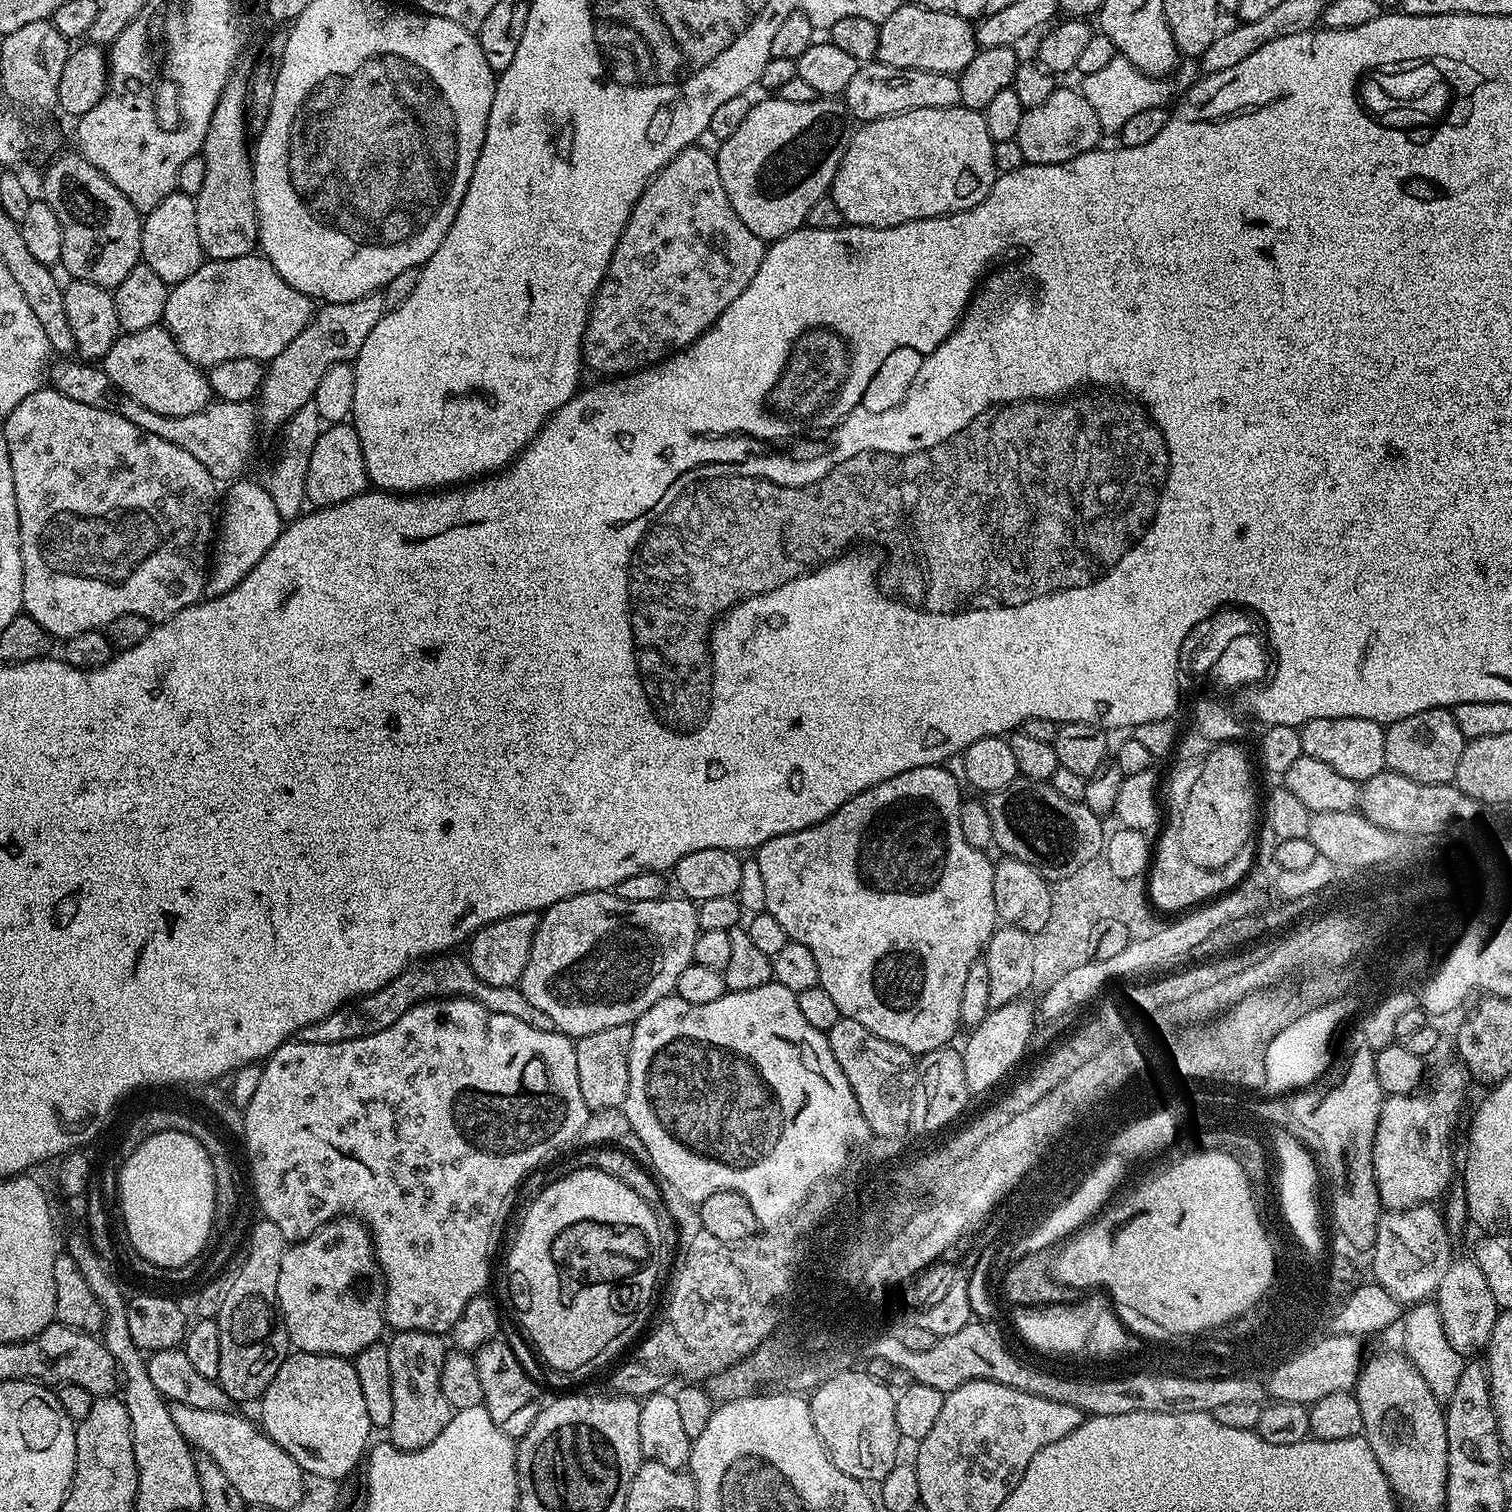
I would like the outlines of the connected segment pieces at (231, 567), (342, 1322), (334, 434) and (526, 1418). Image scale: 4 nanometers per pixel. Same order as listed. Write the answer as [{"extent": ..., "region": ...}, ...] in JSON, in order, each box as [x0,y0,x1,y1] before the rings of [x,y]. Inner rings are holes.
[{"extent":[206,479,282,597],"region":[[[237,479],[229,487],[233,488],[222,496],[222,511],[218,516],[219,532],[214,540],[214,555],[206,576],[206,592],[209,597],[221,596],[237,588],[246,574],[250,574],[250,570],[258,566],[270,546],[274,546],[282,531],[282,521],[269,489],[263,483],[255,484],[248,479]]]},{"extent":[276,1216,386,1358],"region":[[[351,1216],[336,1217],[310,1234],[310,1238],[285,1247],[282,1270],[278,1270],[276,1306],[288,1331],[289,1345],[301,1352],[317,1352],[319,1356],[355,1358],[386,1332],[381,1292],[382,1277],[372,1250],[372,1233]]]},{"extent":[305,422,369,509],"region":[[[348,422],[327,425],[310,452],[305,484],[307,503],[317,509],[333,508],[335,504],[359,496],[369,484],[366,462],[362,458],[362,442],[358,442],[356,429]]]},{"extent":[474,1338,541,1438],"region":[[[493,1338],[474,1353],[478,1382],[482,1382],[484,1408],[494,1418],[494,1426],[502,1430],[502,1434],[519,1438],[530,1430],[533,1418],[540,1411],[541,1401],[536,1401],[536,1384],[528,1377],[526,1369],[520,1365],[516,1352],[508,1344],[503,1344],[499,1338]]]}]

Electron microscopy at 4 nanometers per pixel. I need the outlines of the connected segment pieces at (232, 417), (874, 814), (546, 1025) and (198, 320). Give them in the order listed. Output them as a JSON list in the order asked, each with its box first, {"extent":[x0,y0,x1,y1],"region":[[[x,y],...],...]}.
[{"extent":[50,358,258,482],"region":[[[60,358],[57,361],[50,368],[50,384],[57,392],[66,394],[66,398],[74,398],[74,402],[82,402],[82,406],[94,406],[94,410],[116,412],[122,418],[134,422],[134,426],[150,434],[158,434],[158,438],[166,438],[166,442],[174,442],[174,446],[182,446],[186,454],[198,458],[198,462],[206,466],[212,479],[217,482],[232,482],[245,475],[244,467],[252,456],[258,429],[258,408],[253,401],[210,402],[202,410],[185,416],[154,414],[154,410],[146,410],[146,406],[134,402],[134,398],[114,386],[103,367],[76,358]]]},{"extent":[754,764,998,1054],"region":[[[927,764],[914,770],[906,770],[902,774],[894,774],[894,778],[886,778],[886,782],[878,782],[878,786],[850,798],[850,802],[846,802],[821,824],[782,834],[778,838],[770,838],[754,852],[758,870],[762,870],[762,883],[766,886],[766,911],[778,918],[789,940],[802,942],[802,946],[812,951],[818,961],[819,987],[824,988],[830,998],[834,998],[834,1006],[838,1006],[841,1017],[862,1022],[862,1026],[878,1034],[878,1038],[886,1038],[888,1042],[894,1042],[913,1054],[933,1052],[935,1048],[945,1047],[951,1041],[948,1039],[955,1034],[956,1028],[961,1027],[960,1007],[962,986],[966,986],[966,974],[970,974],[973,962],[981,959],[988,940],[998,927],[994,906],[993,861],[988,861],[987,851],[966,842],[962,826],[958,823],[962,803],[961,781],[956,781],[944,768],[947,767]]]},{"extent":[298,954,556,1044],"region":[[[437,954],[413,963],[405,972],[394,977],[385,988],[380,988],[377,992],[369,992],[366,996],[358,996],[341,1008],[335,1008],[326,1018],[303,1028],[298,1033],[299,1043],[329,1044],[366,1038],[398,1022],[398,1018],[406,1014],[406,1010],[410,1010],[415,1004],[437,998],[477,1000],[479,1004],[486,1006],[486,1010],[494,1014],[510,1014],[510,1018],[518,1018],[518,1022],[526,1022],[526,1026],[534,1026],[534,1030],[556,1031],[554,1021],[547,1014],[542,1014],[542,1010],[536,1009],[531,1002],[526,1002],[519,987],[499,988],[484,984],[476,977],[463,955],[452,955],[456,954]]]},{"extent":[162,254,314,370],"region":[[[253,254],[229,260],[205,259],[190,278],[171,285],[166,310],[162,321],[176,340],[176,345],[190,358],[190,362],[207,370],[218,362],[230,358],[254,358],[261,362],[273,360],[302,330],[306,330],[314,315],[314,301],[311,296],[302,294],[274,270],[271,262],[263,254]]]}]

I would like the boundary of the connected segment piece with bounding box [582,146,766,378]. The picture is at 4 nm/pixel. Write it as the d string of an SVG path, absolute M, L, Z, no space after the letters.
M693 146L682 150L675 158L662 169L659 174L646 186L646 190L638 198L626 226L622 230L622 238L610 258L608 273L605 274L599 290L592 298L592 307L588 314L588 325L584 328L584 347L582 349L582 360L596 372L601 372L604 378L620 378L625 374L639 372L642 368L650 368L654 364L661 363L676 353L693 344L706 329L716 323L718 317L750 286L754 274L758 274L758 266L762 266L764 257L765 241L750 234L746 222L734 214L734 206L730 206L730 198L726 198L726 186L722 186L722 177L718 175L716 157L711 152L702 150L699 146Z

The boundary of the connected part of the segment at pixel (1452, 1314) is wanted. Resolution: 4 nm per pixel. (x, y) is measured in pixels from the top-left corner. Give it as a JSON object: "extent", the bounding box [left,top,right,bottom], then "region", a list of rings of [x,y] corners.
{"extent":[1434,1259,1498,1354],"region":[[[1453,1259],[1445,1273],[1442,1274],[1441,1284],[1437,1286],[1434,1295],[1436,1313],[1442,1318],[1442,1326],[1450,1346],[1461,1354],[1476,1352],[1485,1347],[1494,1328],[1498,1315],[1498,1307],[1490,1289],[1486,1284],[1485,1275],[1475,1260]]]}

